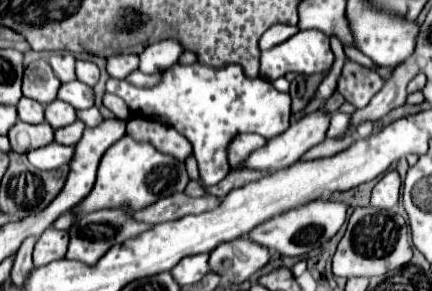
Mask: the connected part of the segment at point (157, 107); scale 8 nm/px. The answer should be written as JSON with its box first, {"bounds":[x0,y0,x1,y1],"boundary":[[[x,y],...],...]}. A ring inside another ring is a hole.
{"bounds":[107,63,291,185],"boundary":[[[177,63],[175,67],[169,67],[161,81],[153,87],[135,87],[127,81],[109,79],[107,93],[121,97],[135,115],[167,117],[171,127],[185,135],[193,145],[193,155],[199,163],[199,173],[205,185],[217,185],[231,171],[227,149],[239,133],[257,133],[265,139],[271,139],[287,131],[291,117],[291,97],[277,91],[271,81],[261,77],[247,79],[241,65],[225,65],[217,69],[203,63]]]}

